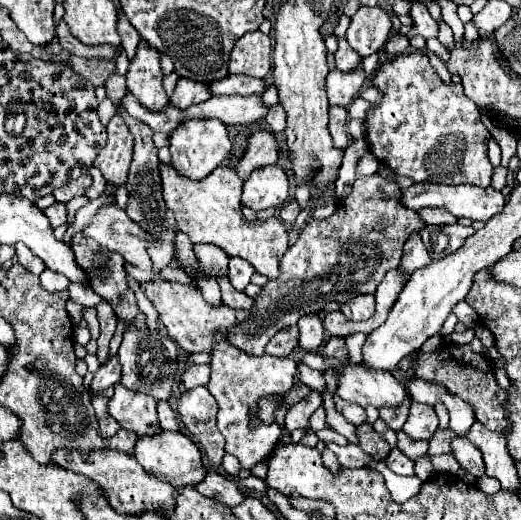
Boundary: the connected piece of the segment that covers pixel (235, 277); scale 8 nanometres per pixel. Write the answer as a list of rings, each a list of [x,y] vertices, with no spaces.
[[[239,257],[229,259],[229,281],[237,291],[243,291],[249,285],[249,279],[253,273],[255,273],[255,269],[251,263],[247,263]]]

